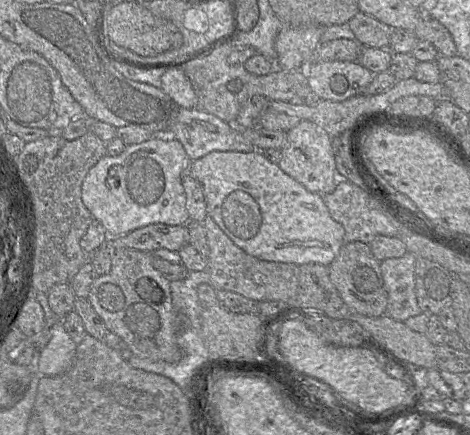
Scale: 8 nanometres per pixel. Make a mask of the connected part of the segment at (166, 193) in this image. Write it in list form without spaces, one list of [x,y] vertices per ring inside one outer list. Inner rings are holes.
[[[156,135],[153,138],[139,144],[126,145],[124,151],[118,156],[105,155],[93,165],[86,174],[81,186],[81,198],[85,207],[89,210],[92,217],[101,222],[110,237],[118,237],[129,232],[150,225],[165,224],[171,226],[186,225],[190,221],[189,214],[186,210],[186,194],[182,185],[182,175],[185,172],[186,165],[191,165],[185,149],[181,142],[171,136]]]

